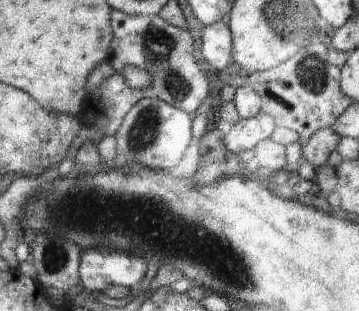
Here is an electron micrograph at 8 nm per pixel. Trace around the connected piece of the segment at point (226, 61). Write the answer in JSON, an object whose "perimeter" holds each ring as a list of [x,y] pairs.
{"perimeter":[[[220,20],[205,26],[201,33],[201,57],[212,70],[219,72],[233,62],[231,56],[231,31],[228,24]]]}

